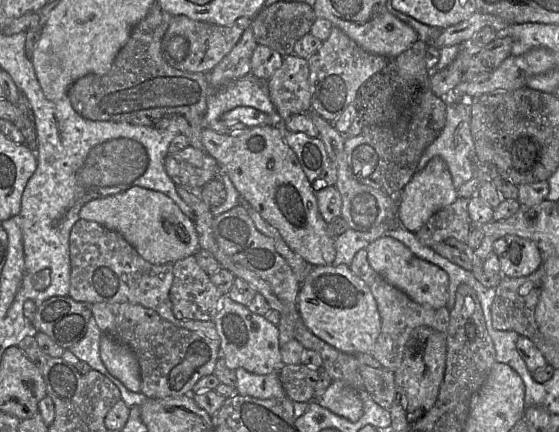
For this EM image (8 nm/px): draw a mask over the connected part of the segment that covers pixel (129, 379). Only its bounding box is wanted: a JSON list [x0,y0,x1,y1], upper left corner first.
[100,334,141,392]

